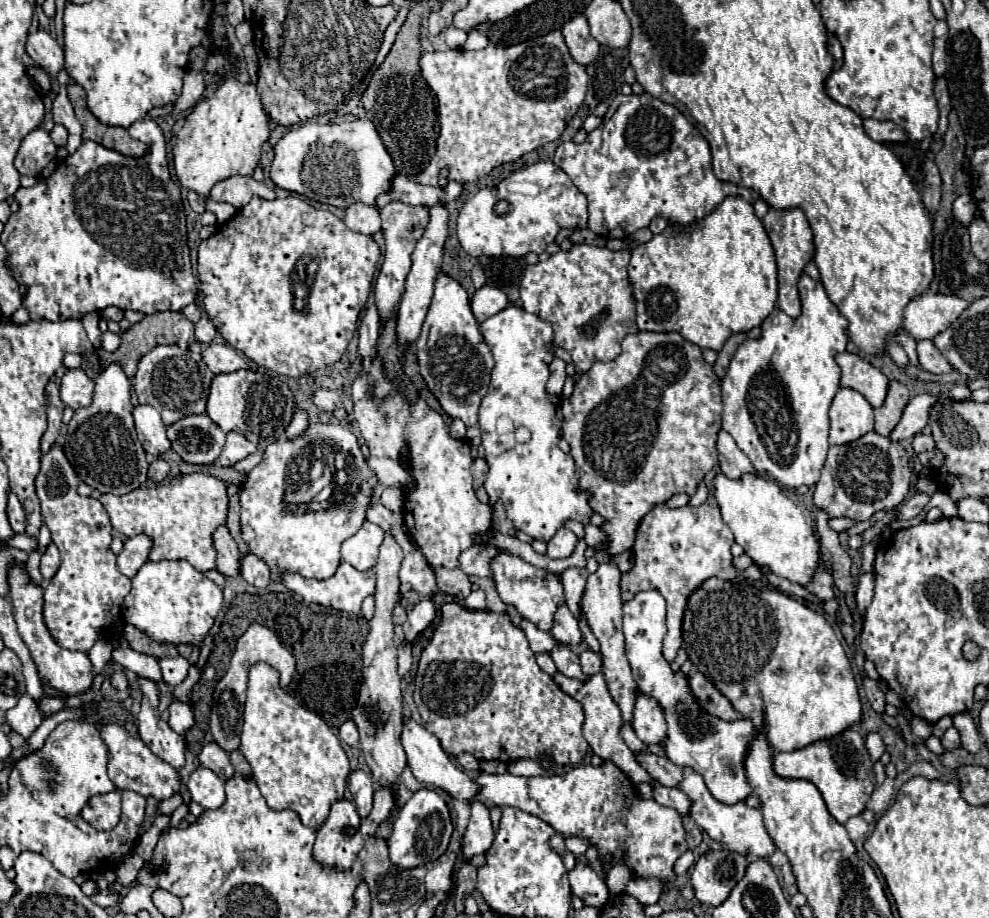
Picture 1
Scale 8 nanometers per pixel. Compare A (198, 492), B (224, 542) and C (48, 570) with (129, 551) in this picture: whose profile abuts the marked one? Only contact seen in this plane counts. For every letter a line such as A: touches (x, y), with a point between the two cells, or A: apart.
A: touches (147, 537)
B: apart
C: apart

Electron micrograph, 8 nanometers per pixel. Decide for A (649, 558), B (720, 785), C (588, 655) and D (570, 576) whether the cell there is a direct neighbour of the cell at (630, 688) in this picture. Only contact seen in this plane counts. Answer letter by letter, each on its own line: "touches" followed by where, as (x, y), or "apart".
A: touches (619, 582)
B: touches (625, 652)
C: touches (601, 661)
D: touches (582, 593)

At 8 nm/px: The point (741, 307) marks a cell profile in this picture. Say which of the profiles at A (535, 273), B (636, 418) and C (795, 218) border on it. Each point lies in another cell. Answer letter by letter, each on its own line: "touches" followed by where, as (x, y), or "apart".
A: touches (632, 291)
B: touches (674, 332)
C: touches (774, 258)

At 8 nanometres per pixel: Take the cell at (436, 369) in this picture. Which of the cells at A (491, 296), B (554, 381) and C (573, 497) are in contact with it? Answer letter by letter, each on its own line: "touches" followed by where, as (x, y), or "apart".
A: touches (473, 312)
B: apart
C: touches (490, 373)

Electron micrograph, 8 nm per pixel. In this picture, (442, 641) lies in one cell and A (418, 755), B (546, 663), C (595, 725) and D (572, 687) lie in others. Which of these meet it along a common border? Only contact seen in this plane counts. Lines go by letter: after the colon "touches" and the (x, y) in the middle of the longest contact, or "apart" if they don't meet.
A: touches (438, 740)
B: touches (541, 668)
C: touches (583, 722)
D: touches (561, 688)

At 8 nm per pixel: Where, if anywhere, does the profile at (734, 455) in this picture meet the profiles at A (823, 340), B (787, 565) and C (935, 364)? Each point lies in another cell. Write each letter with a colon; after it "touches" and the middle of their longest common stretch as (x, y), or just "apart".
A: touches (739, 448)
B: touches (734, 479)
C: apart

